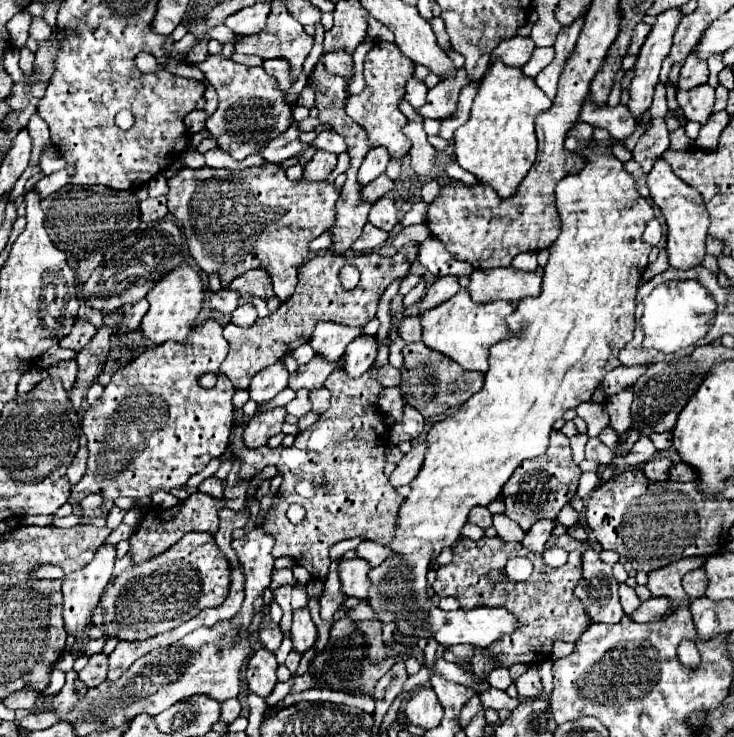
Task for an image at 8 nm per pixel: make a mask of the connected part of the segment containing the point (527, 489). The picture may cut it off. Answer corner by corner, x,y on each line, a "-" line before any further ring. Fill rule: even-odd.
552,431
548,451
536,459
522,463
522,467
518,467
518,471
514,471
514,475
510,477
510,483
502,487
502,497
506,503
504,513
524,531
528,531
530,525
538,519
556,519
560,509
574,497
580,473
580,467
572,461
568,437
560,431

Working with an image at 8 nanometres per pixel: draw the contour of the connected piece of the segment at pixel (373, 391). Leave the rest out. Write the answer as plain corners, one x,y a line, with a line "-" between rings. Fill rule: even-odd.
370,367
360,379
350,379
342,369
334,371
324,387
330,389
330,407
320,419
306,431
302,431
292,449
286,447
242,447
240,427
236,425
230,435
230,447
234,447
234,459
240,461
240,479
252,479
256,471
266,465
276,465
284,471
280,485
282,499
276,509
266,517
266,531
274,537
274,557
292,557
298,565
320,581
326,581
330,567
330,547
342,539
362,537
388,545
394,539
398,507
404,499
396,487
390,487
390,479
384,475
388,425
384,413
378,407
378,395
384,385
376,381
378,367
-
298,503
306,509
302,523
292,525
286,517
286,509

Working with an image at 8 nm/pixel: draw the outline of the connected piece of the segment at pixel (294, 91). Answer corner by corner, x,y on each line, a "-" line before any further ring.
300,71
300,77
298,77
298,80
290,89
288,89
288,91
286,91
286,97
284,97
284,99
286,99
288,103
290,103
290,107
292,107
292,109
297,104
296,101
298,99
298,95
300,95
304,86
307,85
308,83
307,79
308,77
304,75
304,71

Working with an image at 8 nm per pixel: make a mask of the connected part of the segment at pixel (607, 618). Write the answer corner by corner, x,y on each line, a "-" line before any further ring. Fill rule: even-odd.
586,549
582,555
582,579
574,589
584,603
592,621
618,623
624,617
618,599
618,581
612,577
612,567
600,559
596,549

